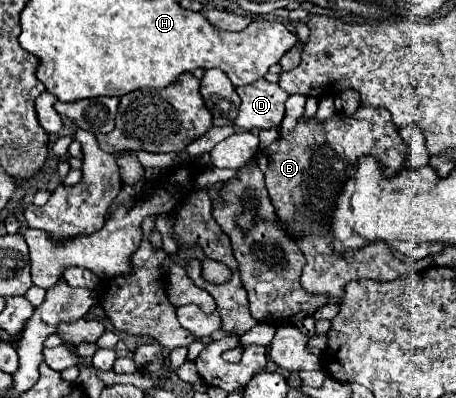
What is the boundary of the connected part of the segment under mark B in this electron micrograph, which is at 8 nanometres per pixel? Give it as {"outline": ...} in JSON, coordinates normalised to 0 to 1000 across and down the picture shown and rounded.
{"outline":[[[787,269],[774,294],[735,284],[721,304],[708,309],[695,309],[691,294],[669,309],[660,294],[643,334],[612,334],[612,349],[572,379],[564,405],[577,425],[581,465],[612,550],[625,555],[634,585],[647,595],[673,651],[660,691],[664,726],[682,731],[682,741],[717,741],[721,761],[743,761],[752,721],[765,706],[862,706],[879,691],[906,686],[910,671],[901,661],[875,656],[857,621],[844,616],[844,606],[822,606],[796,626],[774,626],[761,636],[735,636],[726,621],[730,585],[721,530],[730,530],[735,500],[752,465],[779,440],[787,394],[822,394],[836,415],[840,445],[862,445],[888,415],[893,359],[875,344],[853,279],[836,269]]]}

